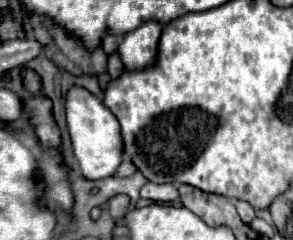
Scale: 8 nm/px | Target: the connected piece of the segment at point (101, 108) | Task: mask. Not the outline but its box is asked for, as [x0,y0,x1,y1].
[66,88,122,180]

